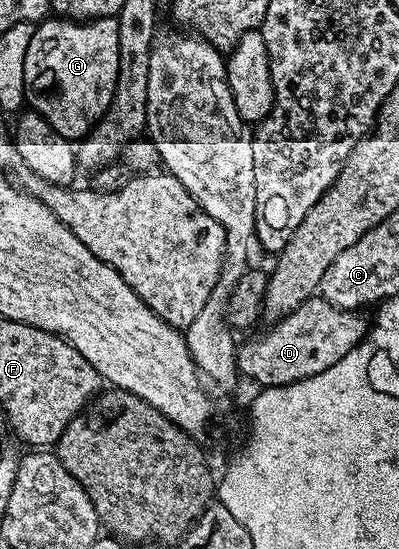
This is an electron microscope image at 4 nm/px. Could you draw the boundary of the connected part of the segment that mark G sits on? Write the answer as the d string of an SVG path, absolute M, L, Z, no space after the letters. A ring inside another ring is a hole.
M52 16L35 27L26 49L26 102L63 138L79 140L92 131L114 96L117 76L118 24L115 17L69 20Z

